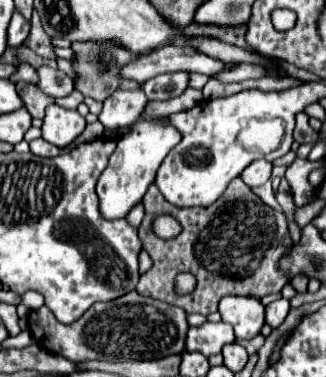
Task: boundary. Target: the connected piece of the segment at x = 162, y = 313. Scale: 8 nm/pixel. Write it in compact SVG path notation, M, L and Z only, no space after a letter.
M135 291L113 299L109 303L93 303L75 323L63 325L43 305L29 313L29 329L33 341L55 355L63 355L69 361L147 361L185 351L187 313L181 307L169 305L159 299L143 297Z

